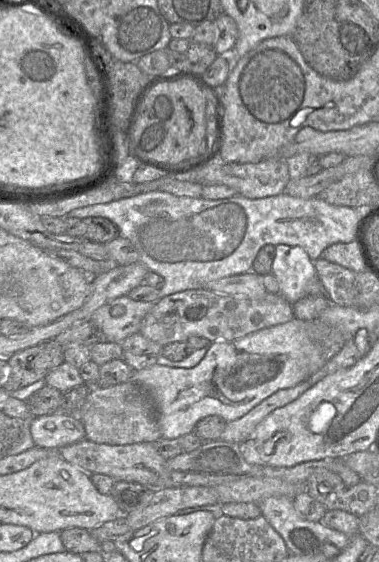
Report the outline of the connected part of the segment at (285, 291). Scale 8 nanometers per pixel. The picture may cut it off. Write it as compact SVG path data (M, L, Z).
M275 245L271 274L279 283L279 294L289 303L315 294L324 294L314 261L299 246Z

